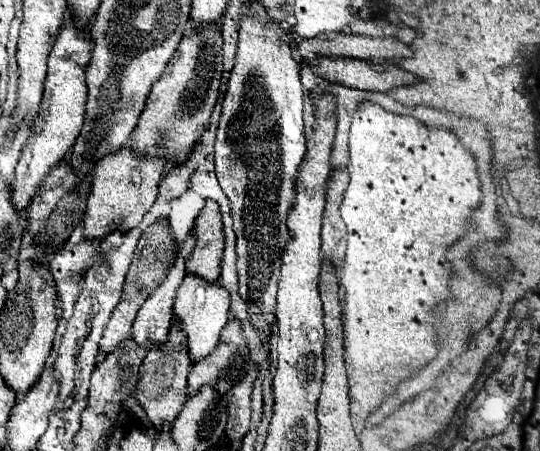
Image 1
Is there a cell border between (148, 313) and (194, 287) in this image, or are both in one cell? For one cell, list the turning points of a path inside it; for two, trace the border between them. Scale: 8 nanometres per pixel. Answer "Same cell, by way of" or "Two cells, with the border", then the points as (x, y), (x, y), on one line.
Two cells, with the border (175, 320), (173, 314), (173, 304), (179, 286), (181, 286), (181, 284), (183, 283), (183, 280), (185, 279), (186, 275)

